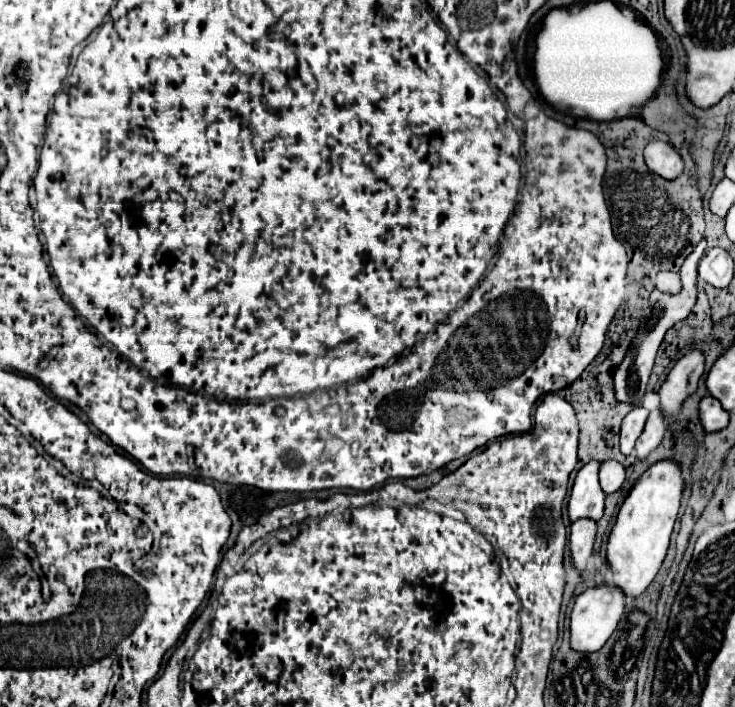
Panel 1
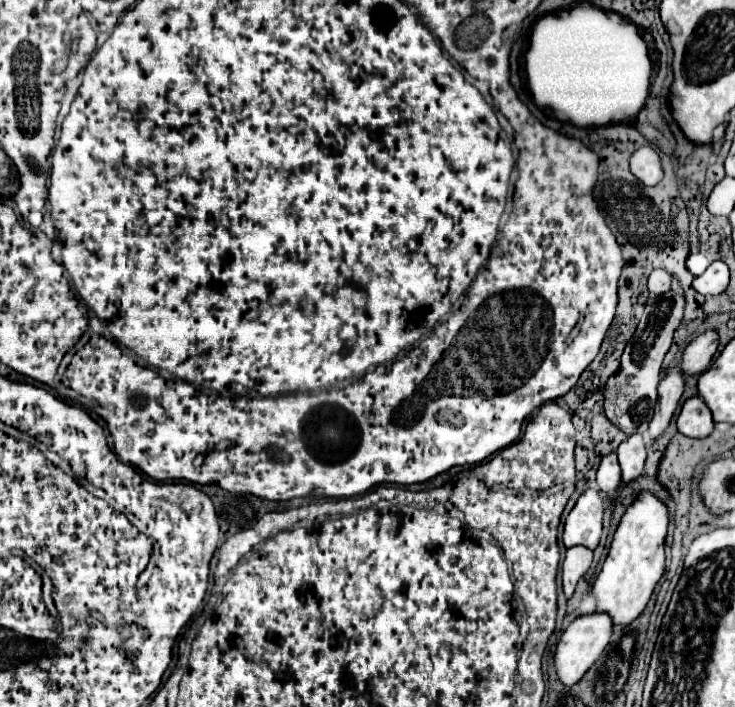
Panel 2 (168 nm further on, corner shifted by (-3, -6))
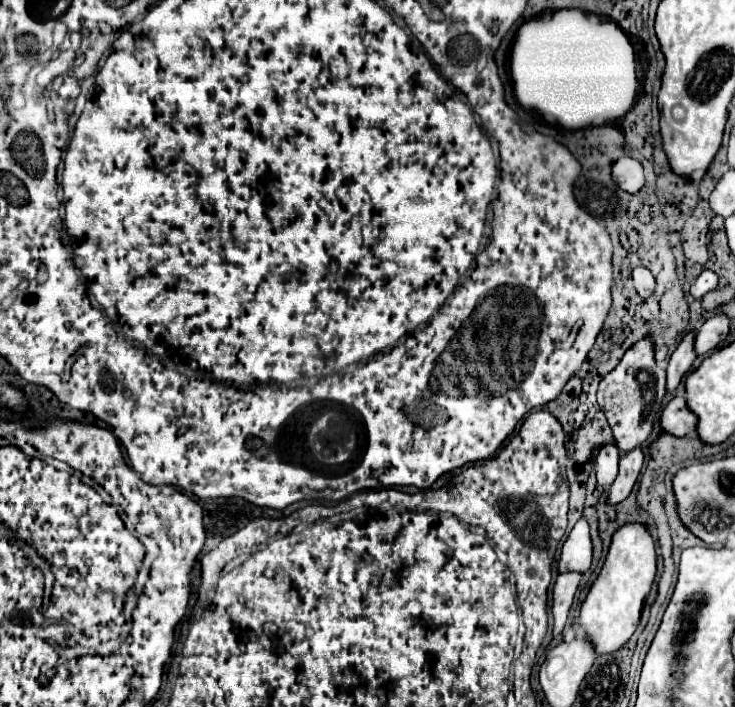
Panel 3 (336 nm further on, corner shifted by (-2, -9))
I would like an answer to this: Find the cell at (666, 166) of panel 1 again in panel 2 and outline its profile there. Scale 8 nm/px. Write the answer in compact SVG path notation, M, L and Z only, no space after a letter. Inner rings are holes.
M642 146L630 156L630 172L646 186L658 184L662 180L662 164L652 146Z

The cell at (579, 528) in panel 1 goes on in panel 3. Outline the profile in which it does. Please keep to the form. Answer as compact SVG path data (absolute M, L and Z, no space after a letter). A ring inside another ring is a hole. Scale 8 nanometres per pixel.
M579 571L575 573L565 573L565 575L559 575L557 581L555 581L555 587L553 587L553 619L555 619L555 625L553 625L553 633L559 635L563 631L563 625L567 621L567 613L571 609L571 603L573 603L573 595L577 591L577 585L581 581L581 575Z

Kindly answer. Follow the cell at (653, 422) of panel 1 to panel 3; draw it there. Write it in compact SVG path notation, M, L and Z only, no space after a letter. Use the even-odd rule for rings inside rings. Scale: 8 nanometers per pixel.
M685 335L679 343L679 347L673 351L669 365L667 365L667 393L673 393L681 379L687 375L695 361L695 351L693 351L693 335Z

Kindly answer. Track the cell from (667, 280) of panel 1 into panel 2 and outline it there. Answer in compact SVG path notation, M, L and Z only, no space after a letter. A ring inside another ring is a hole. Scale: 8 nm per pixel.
M654 270L648 276L648 290L652 294L664 294L670 290L670 274L666 270Z

